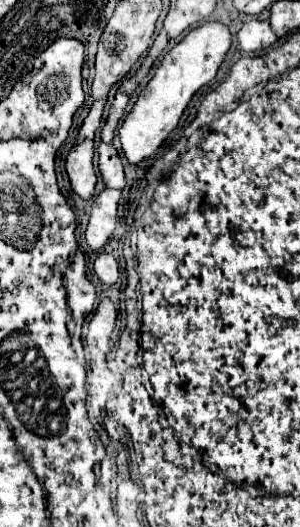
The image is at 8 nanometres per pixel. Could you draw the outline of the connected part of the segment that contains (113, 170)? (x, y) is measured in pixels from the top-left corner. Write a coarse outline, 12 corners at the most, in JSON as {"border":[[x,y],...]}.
{"border":[[113,143],[99,145],[105,187],[123,189],[125,175]]}

